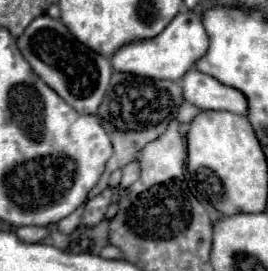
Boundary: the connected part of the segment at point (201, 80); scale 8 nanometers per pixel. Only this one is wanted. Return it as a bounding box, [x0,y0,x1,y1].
[180,68,248,116]

